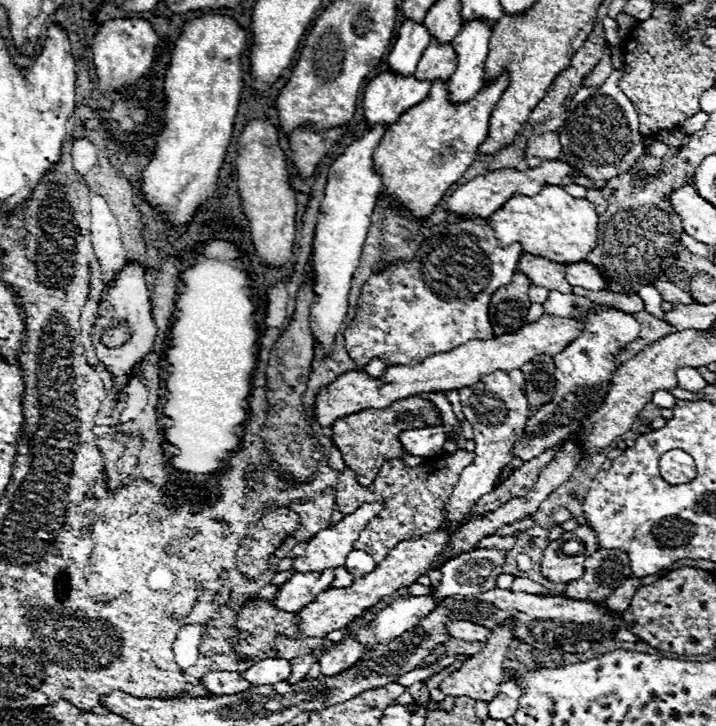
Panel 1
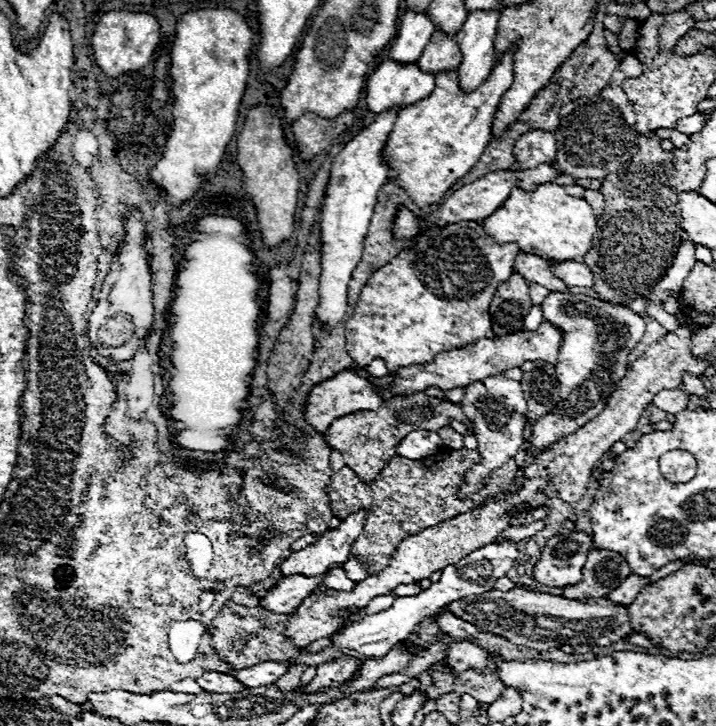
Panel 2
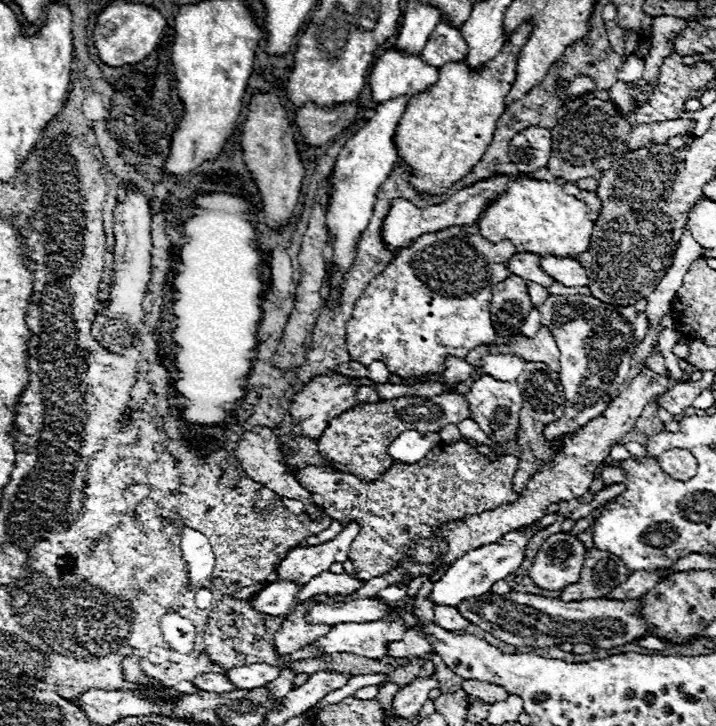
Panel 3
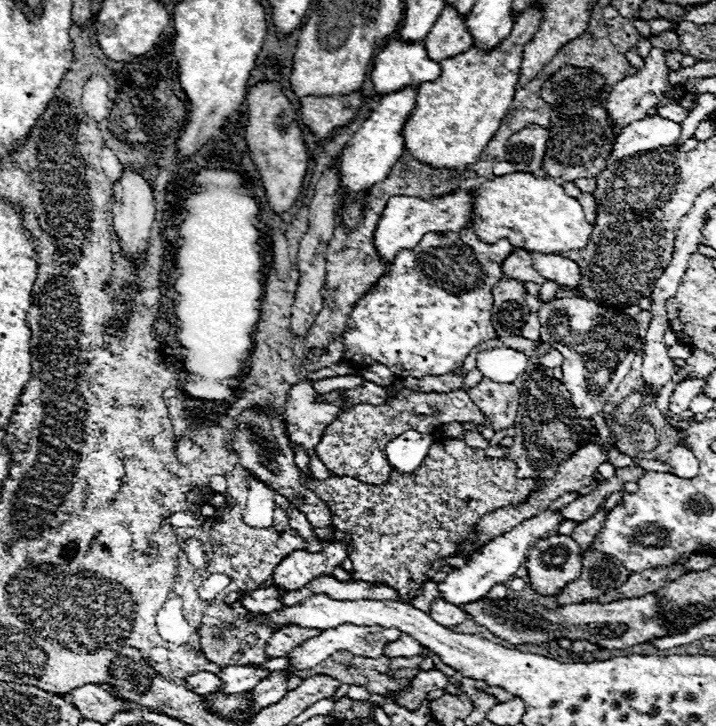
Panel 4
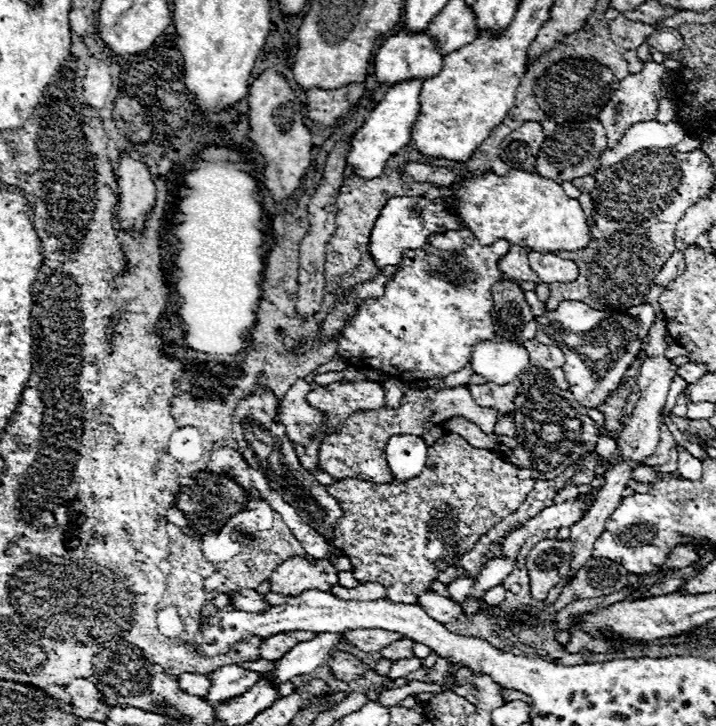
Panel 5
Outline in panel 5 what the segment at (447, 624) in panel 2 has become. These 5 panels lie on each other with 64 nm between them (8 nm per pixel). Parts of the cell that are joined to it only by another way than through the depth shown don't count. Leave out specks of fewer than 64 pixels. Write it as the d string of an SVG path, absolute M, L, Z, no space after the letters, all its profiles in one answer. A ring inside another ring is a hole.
M424 592L418 596L418 604L436 620L440 620L442 624L448 624L452 620L458 620L464 616L464 610L460 604L444 598L444 596L438 596L438 594L432 594L432 592Z

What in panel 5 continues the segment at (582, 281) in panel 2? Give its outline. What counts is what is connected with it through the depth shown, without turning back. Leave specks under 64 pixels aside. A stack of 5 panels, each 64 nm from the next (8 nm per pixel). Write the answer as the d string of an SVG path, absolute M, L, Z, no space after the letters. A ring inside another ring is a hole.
M530 250L528 260L530 260L530 268L538 274L542 282L570 284L578 278L578 266L572 260L564 260L556 254L540 254Z

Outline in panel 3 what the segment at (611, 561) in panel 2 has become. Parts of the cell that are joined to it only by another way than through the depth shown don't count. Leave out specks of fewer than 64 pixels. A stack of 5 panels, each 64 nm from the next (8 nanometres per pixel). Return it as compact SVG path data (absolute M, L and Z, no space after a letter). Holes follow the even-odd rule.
M590 548L584 558L580 580L576 584L566 586L560 598L564 602L604 598L612 588L620 586L628 576L630 576L630 570L618 556Z

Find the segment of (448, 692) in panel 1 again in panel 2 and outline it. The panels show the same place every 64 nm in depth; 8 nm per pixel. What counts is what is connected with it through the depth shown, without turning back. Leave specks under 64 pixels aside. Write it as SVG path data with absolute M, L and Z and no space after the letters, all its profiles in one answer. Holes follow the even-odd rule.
M492 652L492 656L488 656L488 668L484 668L484 672L476 672L470 668L470 672L456 674L454 690L460 694L474 696L480 704L492 704L492 700L498 700L504 690L504 684L500 684L496 660L500 660L500 654Z

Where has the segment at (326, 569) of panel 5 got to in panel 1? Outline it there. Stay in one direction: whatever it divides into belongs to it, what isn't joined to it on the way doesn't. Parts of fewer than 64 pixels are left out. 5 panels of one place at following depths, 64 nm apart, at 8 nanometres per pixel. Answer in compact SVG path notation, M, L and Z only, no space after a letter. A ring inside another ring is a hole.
M372 502L372 504L362 504L356 512L344 516L340 522L328 526L326 530L318 532L316 536L312 536L312 540L306 544L306 552L302 556L296 556L294 558L294 566L292 570L296 572L322 572L326 568L338 568L338 566L344 566L346 558L348 558L348 552L354 550L354 542L358 538L358 534L366 528L368 520L372 520L380 508L384 508L384 504L380 502Z

